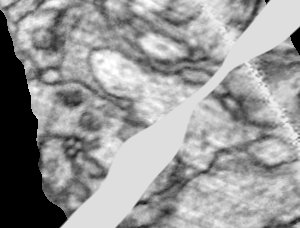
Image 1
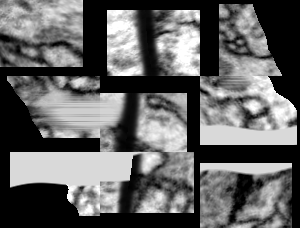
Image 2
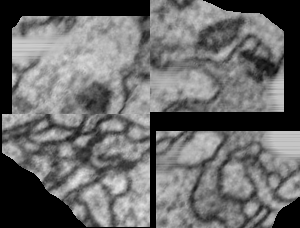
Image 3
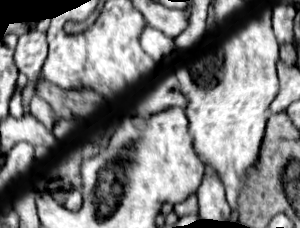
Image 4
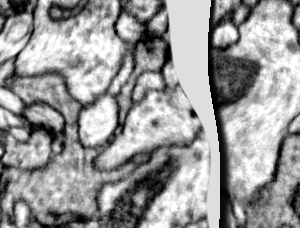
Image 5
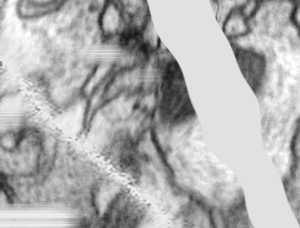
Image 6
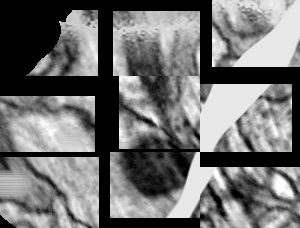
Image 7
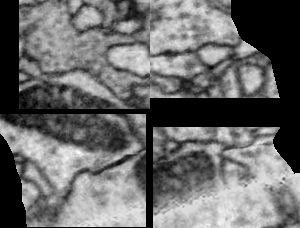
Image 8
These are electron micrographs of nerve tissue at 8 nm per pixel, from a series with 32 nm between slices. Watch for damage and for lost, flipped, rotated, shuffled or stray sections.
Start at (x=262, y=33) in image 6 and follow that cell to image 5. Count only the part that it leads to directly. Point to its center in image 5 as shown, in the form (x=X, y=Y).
(x=253, y=92)

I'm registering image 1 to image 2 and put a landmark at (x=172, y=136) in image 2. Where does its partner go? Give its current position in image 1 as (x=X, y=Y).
(x=113, y=72)

